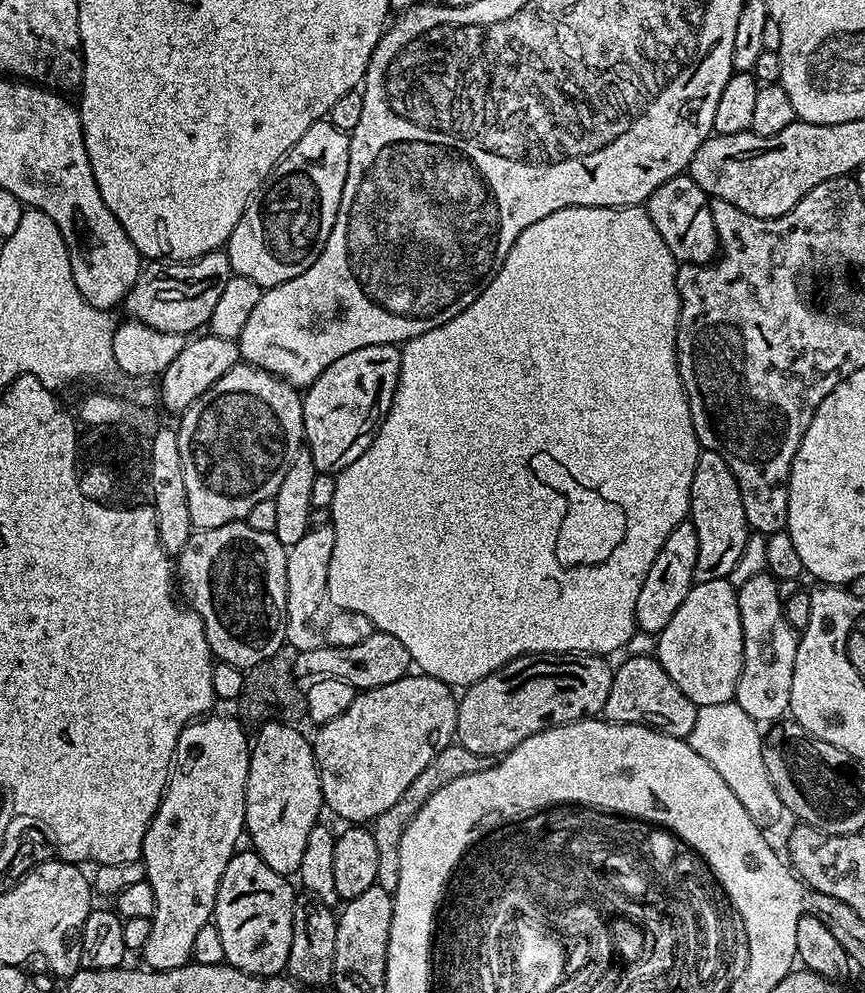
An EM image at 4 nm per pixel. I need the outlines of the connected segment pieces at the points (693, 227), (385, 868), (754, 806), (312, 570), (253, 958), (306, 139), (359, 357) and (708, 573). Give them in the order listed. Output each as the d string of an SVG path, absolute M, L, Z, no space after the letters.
M681 174L662 182L646 202L646 211L654 230L662 234L662 242L670 246L677 261L685 264L706 264L718 255L716 218L710 214L710 197L694 182L691 176Z
M458 742L450 743L438 750L438 754L430 762L430 766L426 766L426 770L422 770L422 774L418 774L418 778L414 778L414 782L410 782L410 786L406 786L402 798L398 798L398 802L394 802L394 806L390 806L390 810L378 814L378 818L371 821L370 831L374 843L378 846L378 878L376 884L382 886L382 890L395 893L398 886L402 834L406 830L406 826L410 826L414 814L418 814L418 810L422 810L422 806L430 798L430 794L442 790L442 786L446 786L446 782L454 782L454 778L462 778L466 774L481 772L484 768L491 768L493 763L494 760L491 756L473 754L471 750L466 750L466 746L462 746Z
M727 700L714 706L699 706L694 718L694 730L686 737L689 746L730 786L732 793L738 797L738 802L754 818L756 825L762 830L768 830L771 824L779 822L783 816L786 816L786 809L782 798L774 790L770 782L770 774L766 774L766 762L762 762L762 746L764 737L762 735L761 725L742 706L738 706L732 700Z
M324 522L309 527L306 534L288 549L286 558L286 590L288 591L287 643L296 647L297 653L326 646L358 646L362 638L370 638L373 626L370 618L357 612L336 608L328 597L328 571L330 554L334 550L334 530Z
M237 851L226 862L222 882L218 882L214 923L230 967L251 976L278 976L288 966L298 897L288 885L289 877L270 870L256 851L247 851Z
M325 118L314 122L314 126L310 126L310 130L306 130L306 134L302 134L296 145L281 158L246 206L242 218L238 218L238 226L234 226L234 234L228 239L226 251L235 275L250 278L259 288L267 290L298 278L298 274L314 266L318 254L322 254L326 246L326 238L330 238L338 214L338 202L342 202L342 186L346 186L346 170L350 162L348 138L349 133L338 130L331 120Z
M394 344L378 346L362 346L346 354L346 358L338 358L338 362L330 362L314 383L307 385L303 393L304 402L304 439L306 450L314 462L317 473L339 474L358 454L362 454L370 446L376 436L385 414L390 410L394 390L398 386L400 373L400 348Z
M701 451L698 466L694 466L694 482L690 482L688 511L694 530L698 530L695 583L727 580L738 558L742 558L742 550L746 550L750 529L746 522L746 510L742 510L742 494L738 490L738 482L730 466L726 466L726 458L722 458L722 454Z

